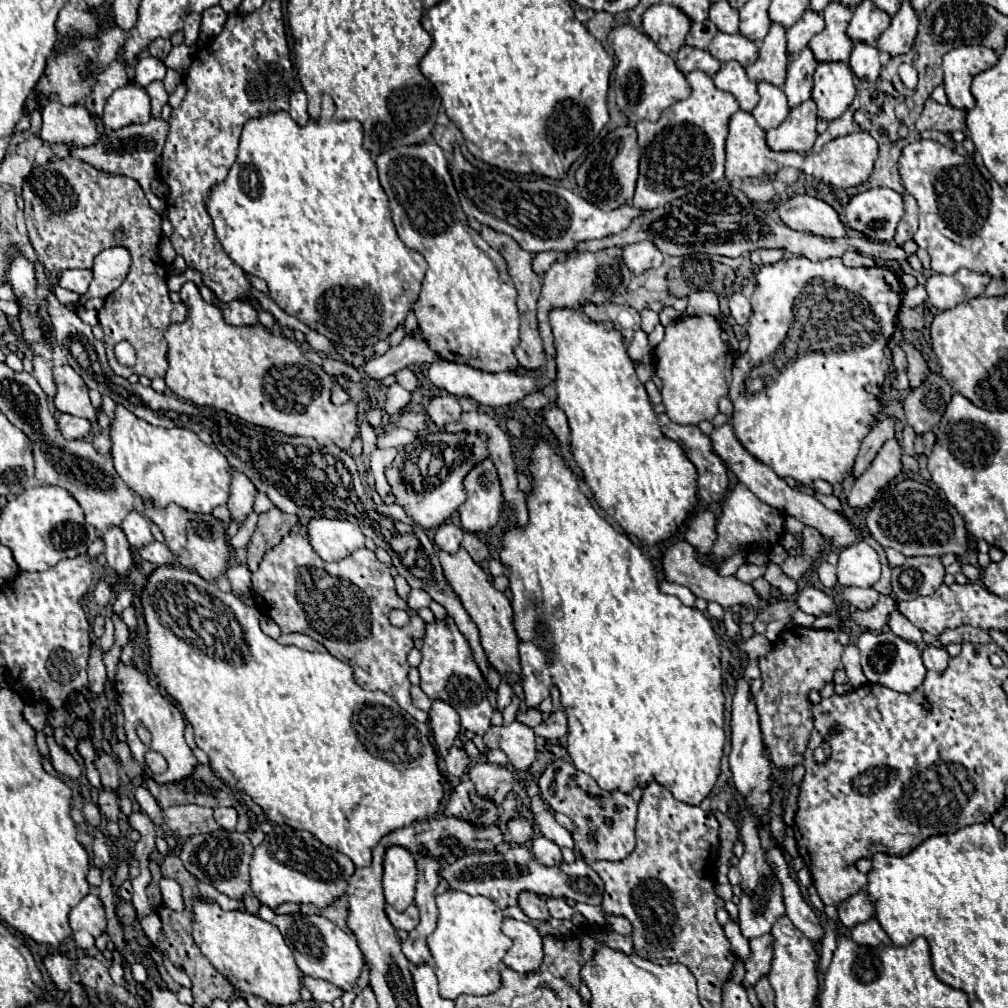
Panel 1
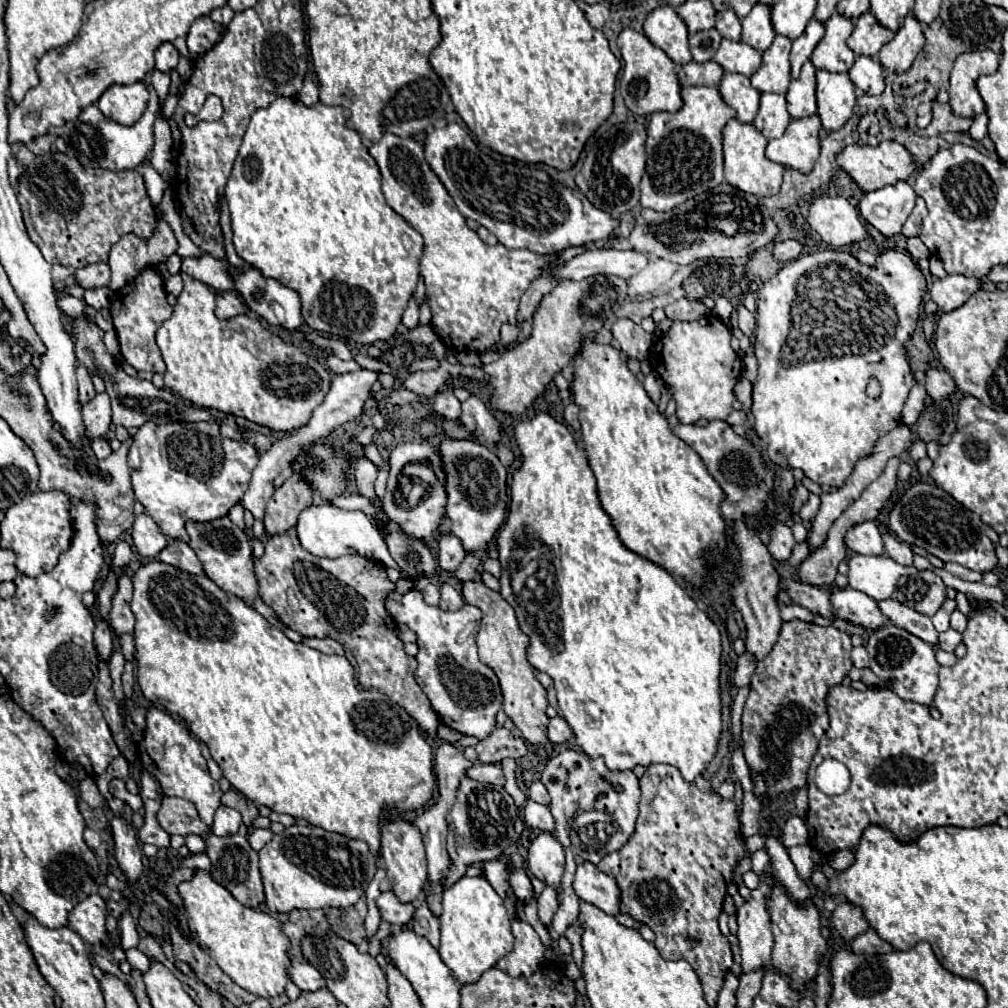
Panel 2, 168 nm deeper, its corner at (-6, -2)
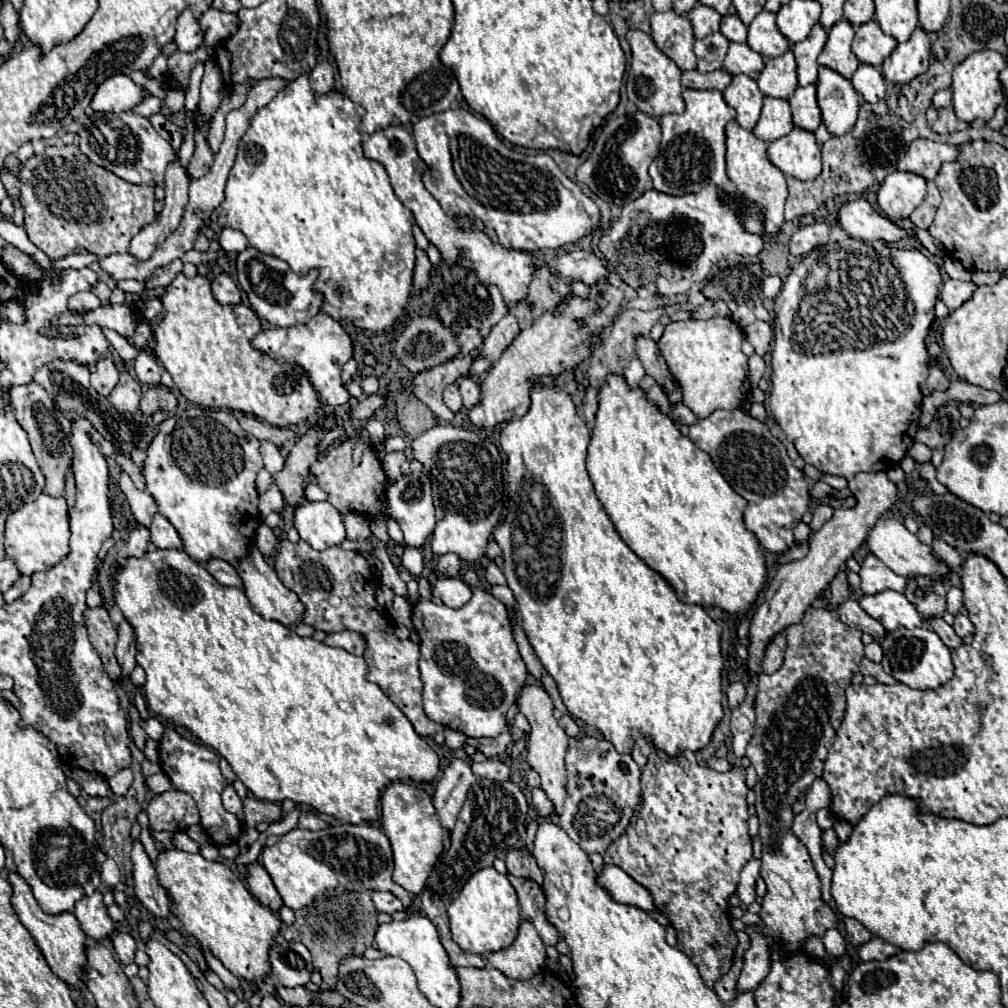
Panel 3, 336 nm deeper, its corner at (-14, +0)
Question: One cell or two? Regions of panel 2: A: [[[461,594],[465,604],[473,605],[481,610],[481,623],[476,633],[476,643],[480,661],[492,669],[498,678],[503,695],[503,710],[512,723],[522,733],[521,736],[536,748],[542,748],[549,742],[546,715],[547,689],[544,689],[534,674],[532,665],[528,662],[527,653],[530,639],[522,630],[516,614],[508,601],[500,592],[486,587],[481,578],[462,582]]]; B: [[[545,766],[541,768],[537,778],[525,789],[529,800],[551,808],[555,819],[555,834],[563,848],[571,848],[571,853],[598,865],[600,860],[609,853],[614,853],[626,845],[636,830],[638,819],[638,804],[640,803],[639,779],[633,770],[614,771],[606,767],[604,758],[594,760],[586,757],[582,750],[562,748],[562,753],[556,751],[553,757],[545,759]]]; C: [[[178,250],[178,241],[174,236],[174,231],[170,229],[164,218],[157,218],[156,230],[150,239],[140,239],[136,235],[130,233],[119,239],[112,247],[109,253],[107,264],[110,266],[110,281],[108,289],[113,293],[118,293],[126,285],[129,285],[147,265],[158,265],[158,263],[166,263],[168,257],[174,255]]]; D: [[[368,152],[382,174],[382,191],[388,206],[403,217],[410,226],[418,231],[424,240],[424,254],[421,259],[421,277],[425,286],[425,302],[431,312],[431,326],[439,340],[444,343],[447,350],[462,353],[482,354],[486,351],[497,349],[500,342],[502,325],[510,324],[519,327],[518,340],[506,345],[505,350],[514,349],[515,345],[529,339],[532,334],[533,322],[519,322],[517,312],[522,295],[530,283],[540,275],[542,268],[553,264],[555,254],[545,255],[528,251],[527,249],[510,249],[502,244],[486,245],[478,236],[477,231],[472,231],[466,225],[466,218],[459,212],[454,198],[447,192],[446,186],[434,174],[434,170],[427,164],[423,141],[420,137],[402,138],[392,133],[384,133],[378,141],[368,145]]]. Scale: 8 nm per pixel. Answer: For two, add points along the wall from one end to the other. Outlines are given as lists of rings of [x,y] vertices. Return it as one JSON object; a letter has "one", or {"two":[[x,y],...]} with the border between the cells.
{"A":"one","B":{"two":[[537,777],[549,795],[551,807]]},"C":"one","D":"one"}

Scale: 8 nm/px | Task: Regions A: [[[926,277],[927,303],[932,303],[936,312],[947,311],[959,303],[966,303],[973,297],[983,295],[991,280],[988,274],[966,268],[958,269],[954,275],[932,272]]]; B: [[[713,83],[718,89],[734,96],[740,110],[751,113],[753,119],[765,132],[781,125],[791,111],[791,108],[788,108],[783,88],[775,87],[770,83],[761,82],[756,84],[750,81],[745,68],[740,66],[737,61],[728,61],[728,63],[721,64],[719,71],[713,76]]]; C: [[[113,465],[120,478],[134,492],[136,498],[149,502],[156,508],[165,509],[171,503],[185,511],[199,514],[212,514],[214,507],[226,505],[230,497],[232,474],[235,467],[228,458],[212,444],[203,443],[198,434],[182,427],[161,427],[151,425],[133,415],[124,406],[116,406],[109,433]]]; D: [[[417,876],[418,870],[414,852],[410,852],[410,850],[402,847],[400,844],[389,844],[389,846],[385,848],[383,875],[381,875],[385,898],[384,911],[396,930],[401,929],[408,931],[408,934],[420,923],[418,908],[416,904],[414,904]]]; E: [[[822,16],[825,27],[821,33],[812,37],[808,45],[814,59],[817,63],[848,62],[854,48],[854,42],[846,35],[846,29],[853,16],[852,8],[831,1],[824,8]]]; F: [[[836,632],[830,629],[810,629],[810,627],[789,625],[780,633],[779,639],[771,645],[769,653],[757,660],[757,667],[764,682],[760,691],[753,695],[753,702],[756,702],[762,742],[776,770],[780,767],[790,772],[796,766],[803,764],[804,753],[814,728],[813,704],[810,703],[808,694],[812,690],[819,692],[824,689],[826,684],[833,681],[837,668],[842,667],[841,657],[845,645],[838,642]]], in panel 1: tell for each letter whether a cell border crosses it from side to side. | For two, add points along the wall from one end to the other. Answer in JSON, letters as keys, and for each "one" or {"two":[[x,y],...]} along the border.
{"A":"one","B":{"two":[[757,84],[756,89],[759,100],[751,112]]},"C":"one","D":{"two":[[385,904],[390,904],[401,911],[410,904],[413,904]]},"E":"one","F":"one"}

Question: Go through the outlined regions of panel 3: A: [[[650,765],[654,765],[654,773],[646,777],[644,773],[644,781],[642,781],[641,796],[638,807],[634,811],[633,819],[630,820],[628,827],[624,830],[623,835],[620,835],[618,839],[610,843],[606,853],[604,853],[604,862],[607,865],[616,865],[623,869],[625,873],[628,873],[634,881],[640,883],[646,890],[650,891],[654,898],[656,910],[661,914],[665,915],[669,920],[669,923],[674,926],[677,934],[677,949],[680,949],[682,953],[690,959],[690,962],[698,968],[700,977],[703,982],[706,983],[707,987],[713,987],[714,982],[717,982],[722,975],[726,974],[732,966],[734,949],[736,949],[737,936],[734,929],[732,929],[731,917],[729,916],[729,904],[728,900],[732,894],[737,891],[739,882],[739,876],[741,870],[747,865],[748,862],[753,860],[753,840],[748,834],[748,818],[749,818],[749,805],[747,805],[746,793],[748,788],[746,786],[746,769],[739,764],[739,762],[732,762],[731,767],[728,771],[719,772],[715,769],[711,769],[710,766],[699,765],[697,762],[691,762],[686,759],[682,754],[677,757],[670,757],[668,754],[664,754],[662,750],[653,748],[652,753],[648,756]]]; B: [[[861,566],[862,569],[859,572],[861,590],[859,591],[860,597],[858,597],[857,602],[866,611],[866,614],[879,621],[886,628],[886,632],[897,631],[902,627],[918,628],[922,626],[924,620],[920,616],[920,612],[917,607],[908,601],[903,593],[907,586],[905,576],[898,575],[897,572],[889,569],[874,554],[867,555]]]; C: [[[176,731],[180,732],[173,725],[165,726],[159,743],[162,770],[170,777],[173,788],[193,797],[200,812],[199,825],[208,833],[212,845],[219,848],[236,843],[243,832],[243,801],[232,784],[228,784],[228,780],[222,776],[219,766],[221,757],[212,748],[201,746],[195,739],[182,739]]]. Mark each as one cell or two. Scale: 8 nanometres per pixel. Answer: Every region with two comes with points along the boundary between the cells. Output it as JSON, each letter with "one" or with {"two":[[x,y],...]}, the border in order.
{"A":"one","B":{"two":[[902,592],[887,589],[874,594],[860,595]]},"C":{"two":[[228,784],[221,791],[220,800],[227,810],[233,812],[242,820]]}}

